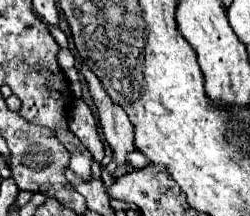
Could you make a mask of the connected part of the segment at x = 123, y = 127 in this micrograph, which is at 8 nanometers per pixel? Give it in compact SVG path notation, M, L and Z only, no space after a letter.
M82 64L82 74L86 78L88 90L90 90L92 100L96 104L96 114L98 114L98 122L100 122L102 134L104 134L106 142L110 144L116 162L124 164L126 162L126 154L136 150L134 148L134 128L132 128L132 122L128 120L128 114L124 112L124 108L114 104L106 96L98 76L86 64Z

